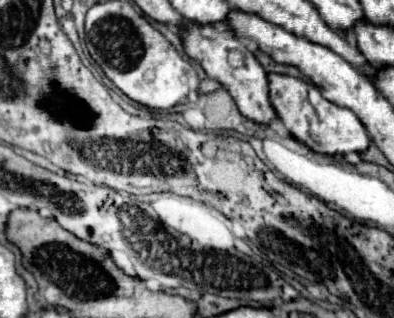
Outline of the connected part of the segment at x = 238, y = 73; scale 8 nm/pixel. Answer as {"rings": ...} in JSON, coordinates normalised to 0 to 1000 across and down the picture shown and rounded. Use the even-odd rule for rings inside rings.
{"rings":[[[472,75],[462,119],[467,119],[472,170],[487,189],[497,189],[533,245],[553,252],[584,289],[604,346],[624,371],[635,371],[655,390],[670,390],[670,396],[680,396],[690,377],[706,371],[706,358],[685,321],[680,226],[584,88],[574,88],[569,75],[538,75],[533,88],[503,88],[497,75]]]}

